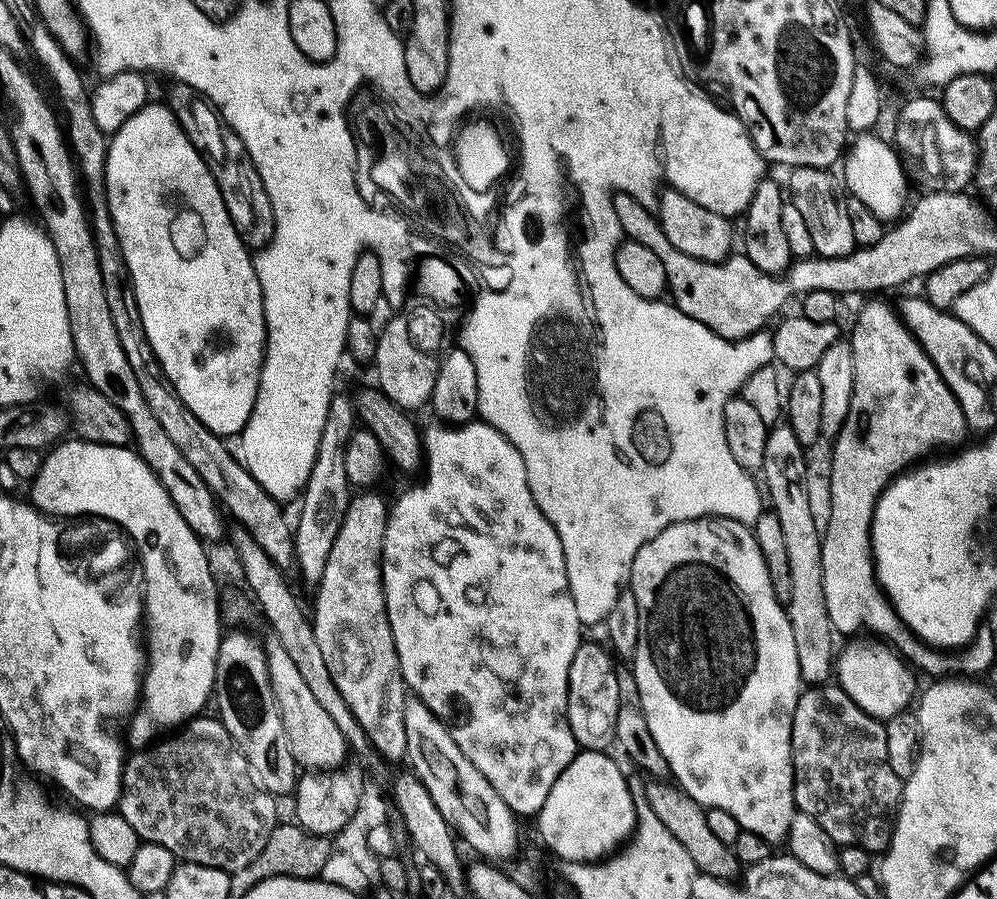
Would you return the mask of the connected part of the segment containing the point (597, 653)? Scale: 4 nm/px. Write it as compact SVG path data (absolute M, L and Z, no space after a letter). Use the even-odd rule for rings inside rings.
M581 642L574 654L574 662L570 662L568 679L570 730L574 734L577 745L590 752L603 752L613 747L620 709L618 674L616 673L618 664L613 653L603 643L601 644Z

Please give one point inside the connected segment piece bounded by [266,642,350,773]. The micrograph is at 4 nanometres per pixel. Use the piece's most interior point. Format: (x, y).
(316, 744)

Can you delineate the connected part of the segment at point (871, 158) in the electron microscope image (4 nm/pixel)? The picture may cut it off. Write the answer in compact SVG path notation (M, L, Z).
M874 132L859 133L853 139L855 142L853 146L851 143L842 162L842 165L844 164L842 180L845 189L873 210L876 217L885 222L892 222L892 219L896 217L899 219L905 211L908 176L895 147L876 135Z

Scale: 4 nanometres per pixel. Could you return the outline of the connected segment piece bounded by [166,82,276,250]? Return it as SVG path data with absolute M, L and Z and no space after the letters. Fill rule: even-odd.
M179 82L169 83L166 103L174 114L176 121L182 126L186 138L198 150L198 154L206 162L218 190L222 194L222 202L226 202L226 214L230 214L230 222L234 222L234 230L238 230L238 238L250 250L259 250L272 243L276 223L274 210L270 202L270 194L266 194L266 186L262 186L262 178L238 134L225 124L219 112L194 86L186 86Z

